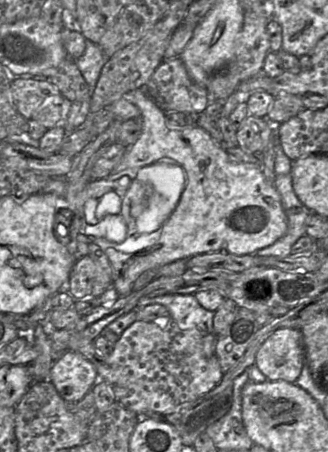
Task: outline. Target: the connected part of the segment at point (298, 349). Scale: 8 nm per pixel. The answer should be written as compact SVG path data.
M280 328L259 347L254 364L269 381L295 383L305 364L304 344L298 328Z

